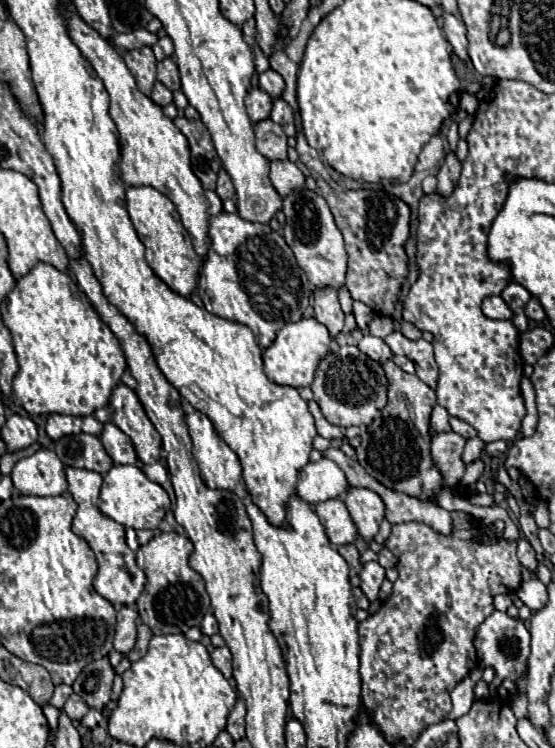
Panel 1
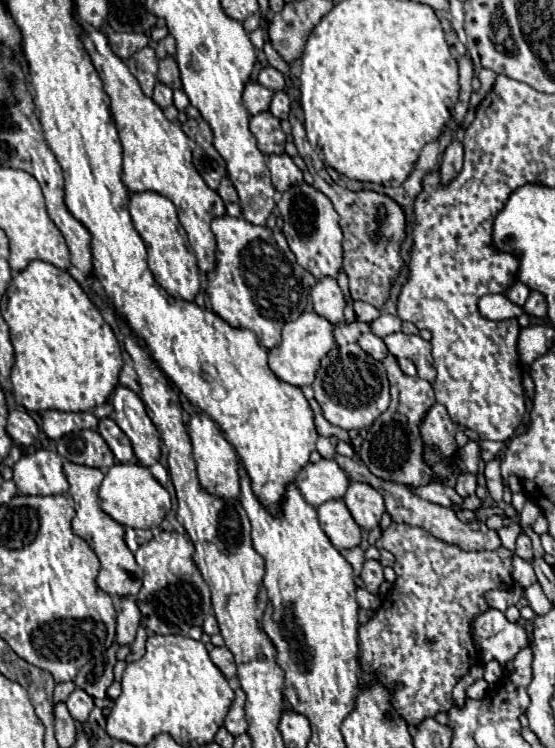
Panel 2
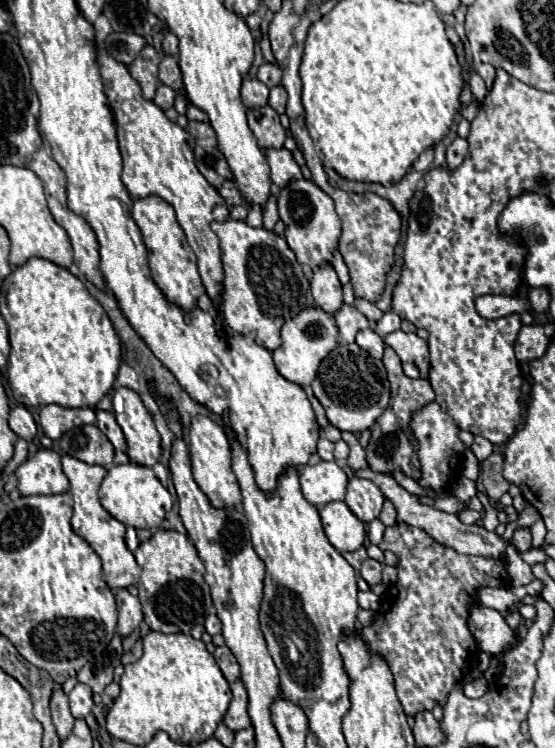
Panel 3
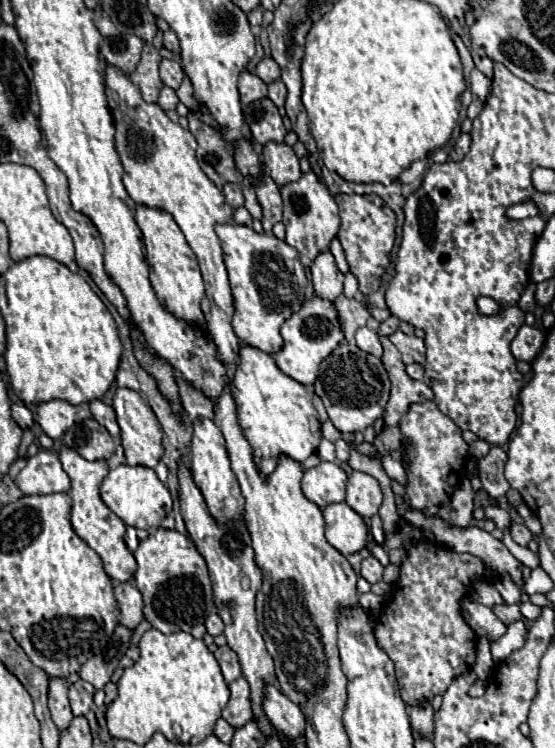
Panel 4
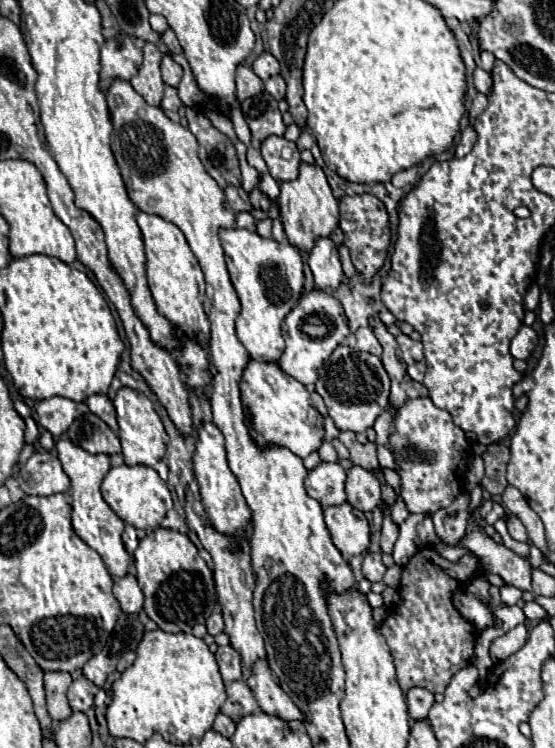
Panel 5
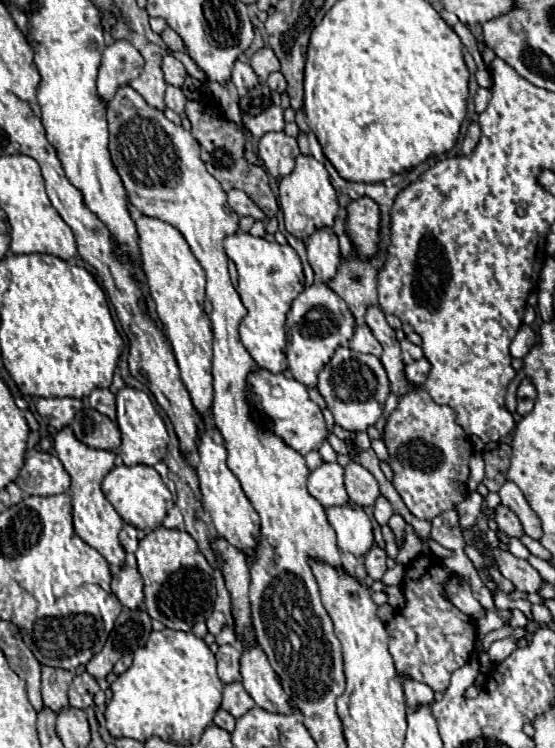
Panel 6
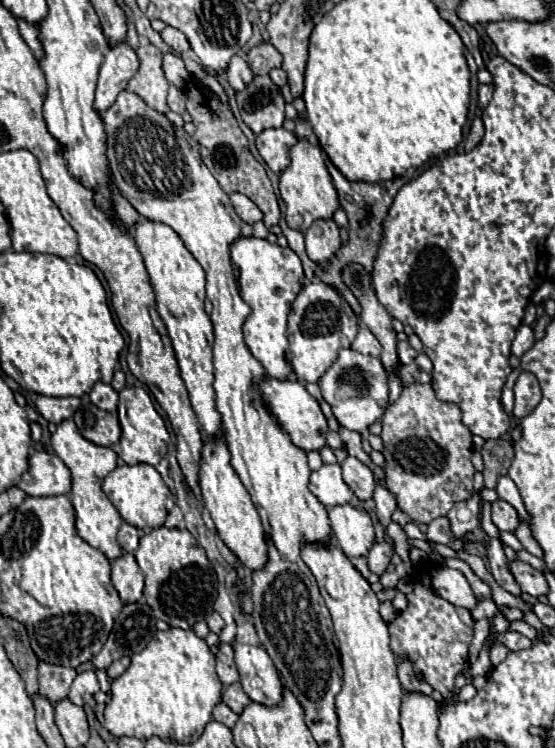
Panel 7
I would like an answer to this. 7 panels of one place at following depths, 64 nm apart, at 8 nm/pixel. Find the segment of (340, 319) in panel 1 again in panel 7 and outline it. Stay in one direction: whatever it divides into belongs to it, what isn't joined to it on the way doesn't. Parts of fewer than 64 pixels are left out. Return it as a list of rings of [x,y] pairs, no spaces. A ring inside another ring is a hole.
[[[332,218],[316,220],[306,230],[306,252],[316,262],[326,262],[334,258],[334,252],[340,248],[340,228]]]

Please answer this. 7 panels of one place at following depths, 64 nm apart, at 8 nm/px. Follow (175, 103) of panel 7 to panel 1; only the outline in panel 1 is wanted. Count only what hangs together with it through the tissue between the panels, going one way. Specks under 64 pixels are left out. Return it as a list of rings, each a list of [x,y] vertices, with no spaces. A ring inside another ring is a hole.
[[[156,82],[154,88],[152,88],[150,98],[152,98],[158,106],[168,106],[168,104],[172,102],[172,92],[170,92],[162,82]]]

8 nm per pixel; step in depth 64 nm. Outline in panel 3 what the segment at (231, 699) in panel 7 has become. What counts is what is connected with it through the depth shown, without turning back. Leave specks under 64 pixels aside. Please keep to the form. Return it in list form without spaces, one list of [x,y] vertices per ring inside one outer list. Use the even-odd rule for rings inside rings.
[[[236,680],[232,686],[232,702],[224,714],[224,724],[238,732],[250,726],[250,716],[248,716],[248,694],[246,694],[246,686],[242,684],[242,680]]]

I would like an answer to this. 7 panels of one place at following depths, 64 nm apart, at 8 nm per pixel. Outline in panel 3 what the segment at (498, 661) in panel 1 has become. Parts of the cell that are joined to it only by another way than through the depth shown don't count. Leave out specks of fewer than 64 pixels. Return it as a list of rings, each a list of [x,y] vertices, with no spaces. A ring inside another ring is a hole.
[[[482,604],[470,606],[468,628],[474,634],[478,646],[488,654],[504,652],[514,644],[514,632],[506,624],[504,616],[498,610],[486,608]]]

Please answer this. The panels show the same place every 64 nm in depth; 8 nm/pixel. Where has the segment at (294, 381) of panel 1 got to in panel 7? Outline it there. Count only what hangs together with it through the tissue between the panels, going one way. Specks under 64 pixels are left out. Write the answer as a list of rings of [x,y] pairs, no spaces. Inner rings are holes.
[[[312,282],[296,296],[288,316],[288,340],[292,350],[292,368],[300,382],[318,382],[320,376],[332,366],[338,350],[354,340],[358,332],[358,318],[348,302],[328,284]]]

